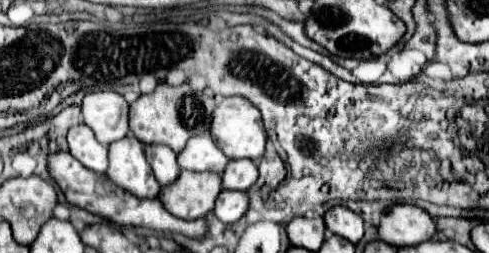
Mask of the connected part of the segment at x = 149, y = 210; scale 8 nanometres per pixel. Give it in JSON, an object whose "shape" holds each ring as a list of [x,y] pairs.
{"shape":[[[59,151],[55,155],[47,157],[47,167],[49,167],[49,175],[51,179],[61,187],[61,191],[65,193],[67,201],[75,207],[81,207],[93,215],[99,215],[103,219],[109,219],[117,225],[143,225],[143,227],[153,227],[159,231],[175,231],[187,237],[203,237],[207,227],[203,219],[195,219],[195,221],[183,221],[179,217],[173,217],[159,199],[135,199],[131,193],[115,187],[115,183],[111,183],[107,179],[107,175],[89,171],[87,167],[83,167],[79,161],[73,159],[71,153]]]}

